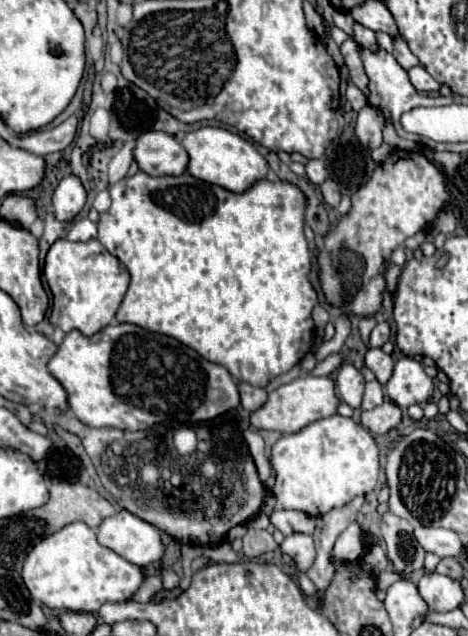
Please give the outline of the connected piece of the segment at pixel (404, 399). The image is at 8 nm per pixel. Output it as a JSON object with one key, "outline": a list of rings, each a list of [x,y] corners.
{"outline":[[[401,358],[389,382],[385,384],[385,394],[405,410],[411,404],[423,404],[431,400],[433,380],[425,374],[423,364],[415,358]]]}

